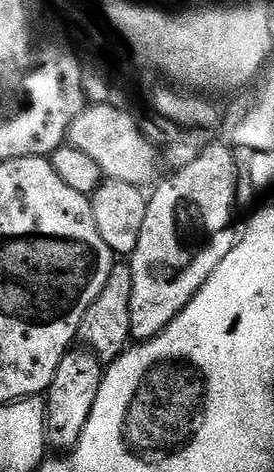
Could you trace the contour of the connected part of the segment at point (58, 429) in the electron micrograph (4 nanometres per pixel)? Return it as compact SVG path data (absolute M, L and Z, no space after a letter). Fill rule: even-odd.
M69 348L63 355L57 365L56 373L53 374L53 379L49 383L49 388L44 393L46 440L51 448L68 449L79 439L102 380L104 367L99 356L90 348L76 348Z

